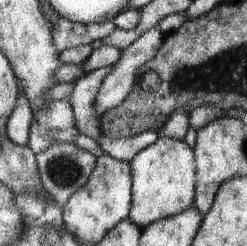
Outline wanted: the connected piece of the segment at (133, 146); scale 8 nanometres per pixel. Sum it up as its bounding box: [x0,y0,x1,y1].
[95,130,158,163]

